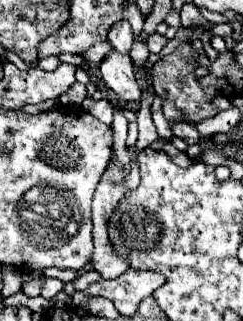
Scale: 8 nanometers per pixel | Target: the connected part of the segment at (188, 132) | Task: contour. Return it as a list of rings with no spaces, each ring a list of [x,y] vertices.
[[[173,121],[171,123],[173,125],[173,135],[175,137],[179,137],[179,139],[183,139],[187,145],[195,145],[195,143],[199,143],[199,131],[195,129],[195,125],[193,123],[181,123],[181,121]]]

